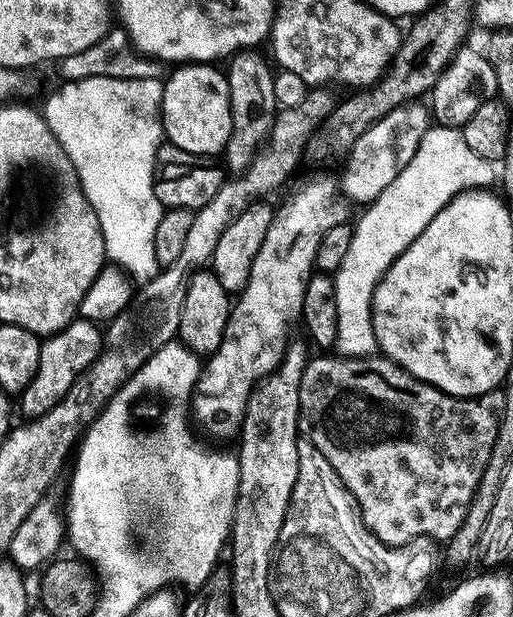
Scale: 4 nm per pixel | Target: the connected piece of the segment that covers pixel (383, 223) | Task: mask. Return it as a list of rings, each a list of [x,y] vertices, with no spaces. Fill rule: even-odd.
[[[438,124],[427,128],[421,143],[417,143],[417,151],[413,151],[413,159],[409,159],[409,163],[405,163],[397,179],[393,179],[393,183],[389,183],[389,187],[385,187],[385,191],[381,191],[381,195],[377,195],[377,199],[366,206],[367,210],[360,215],[359,222],[354,222],[349,252],[345,255],[345,260],[341,262],[341,267],[333,274],[337,305],[337,333],[333,349],[338,356],[374,357],[380,352],[379,337],[375,334],[371,318],[371,300],[377,283],[383,278],[383,272],[409,248],[413,239],[421,235],[421,231],[425,231],[425,227],[429,227],[437,211],[446,207],[457,194],[468,189],[487,189],[494,186],[491,185],[494,181],[496,184],[496,162],[481,159],[477,151],[472,151],[458,128]]]

